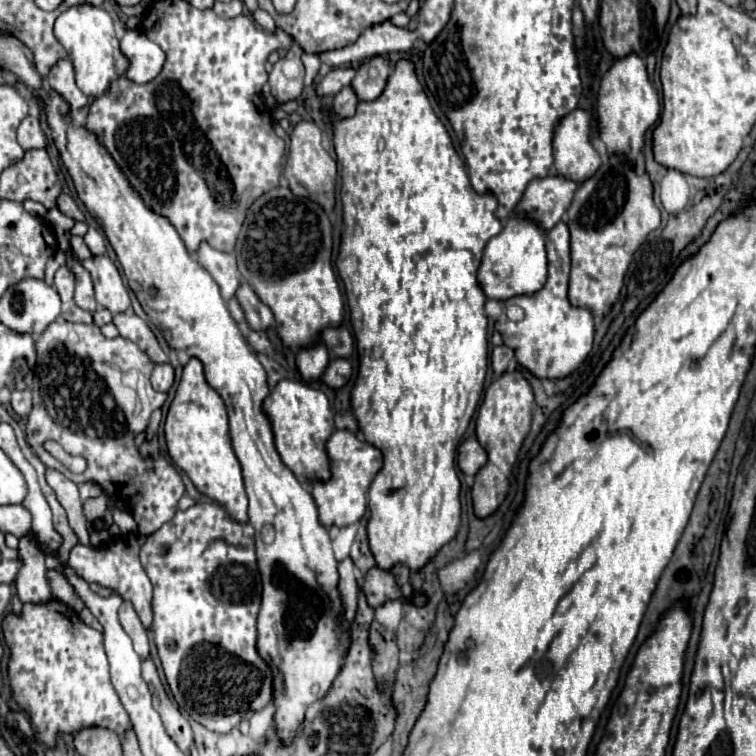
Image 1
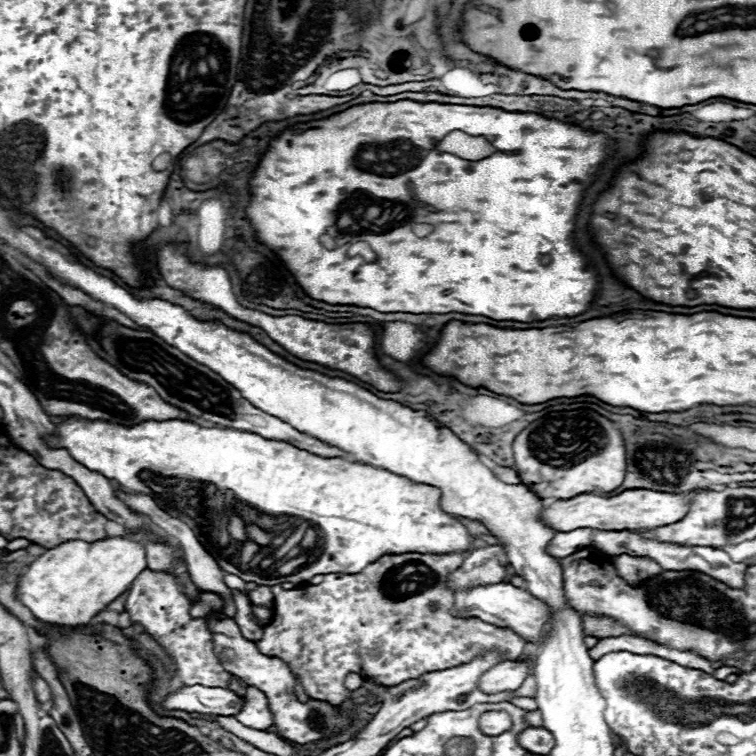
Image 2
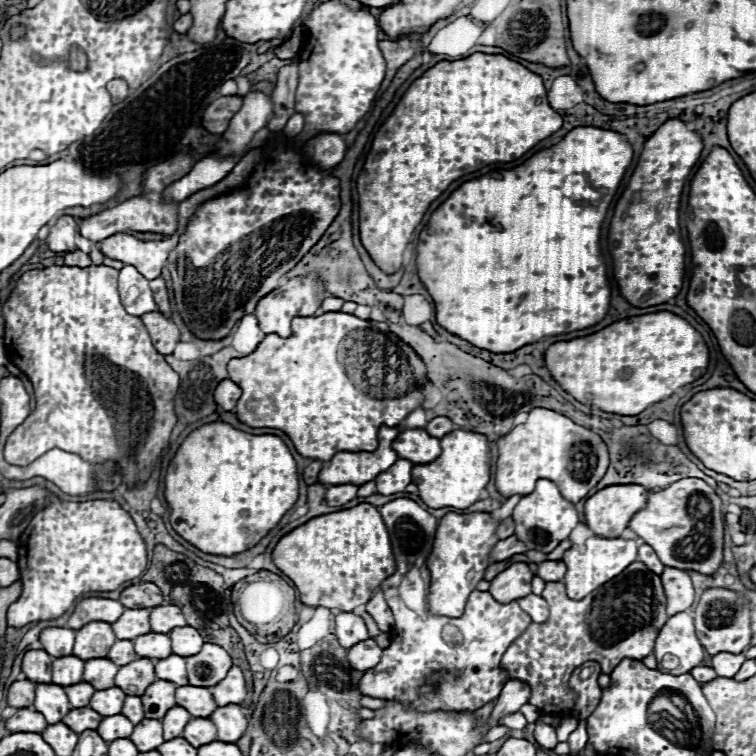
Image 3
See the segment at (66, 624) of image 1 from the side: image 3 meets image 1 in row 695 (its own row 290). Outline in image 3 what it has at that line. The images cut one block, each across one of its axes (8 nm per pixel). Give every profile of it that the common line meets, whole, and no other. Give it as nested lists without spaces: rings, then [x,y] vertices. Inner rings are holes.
[[[92,264],[88,268],[50,266],[30,270],[18,278],[16,288],[2,306],[2,318],[6,322],[4,342],[20,356],[10,358],[10,362],[32,382],[36,408],[8,436],[4,448],[6,462],[28,466],[52,448],[74,452],[94,464],[124,460],[128,466],[122,466],[120,472],[124,476],[122,484],[128,488],[142,486],[144,480],[138,482],[138,474],[154,470],[176,424],[174,396],[178,392],[178,374],[168,366],[164,356],[154,350],[142,320],[130,316],[120,304],[116,278],[118,270],[104,264]]]

